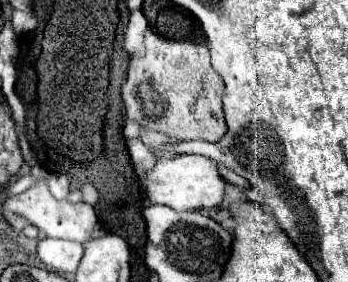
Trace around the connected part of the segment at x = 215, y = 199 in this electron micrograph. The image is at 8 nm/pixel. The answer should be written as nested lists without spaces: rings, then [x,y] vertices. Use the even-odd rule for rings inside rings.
[[[181,154],[171,160],[159,158],[155,168],[147,172],[147,196],[153,204],[165,204],[173,210],[201,210],[201,208],[217,208],[223,204],[225,196],[225,178],[219,172],[219,164],[205,156]]]

